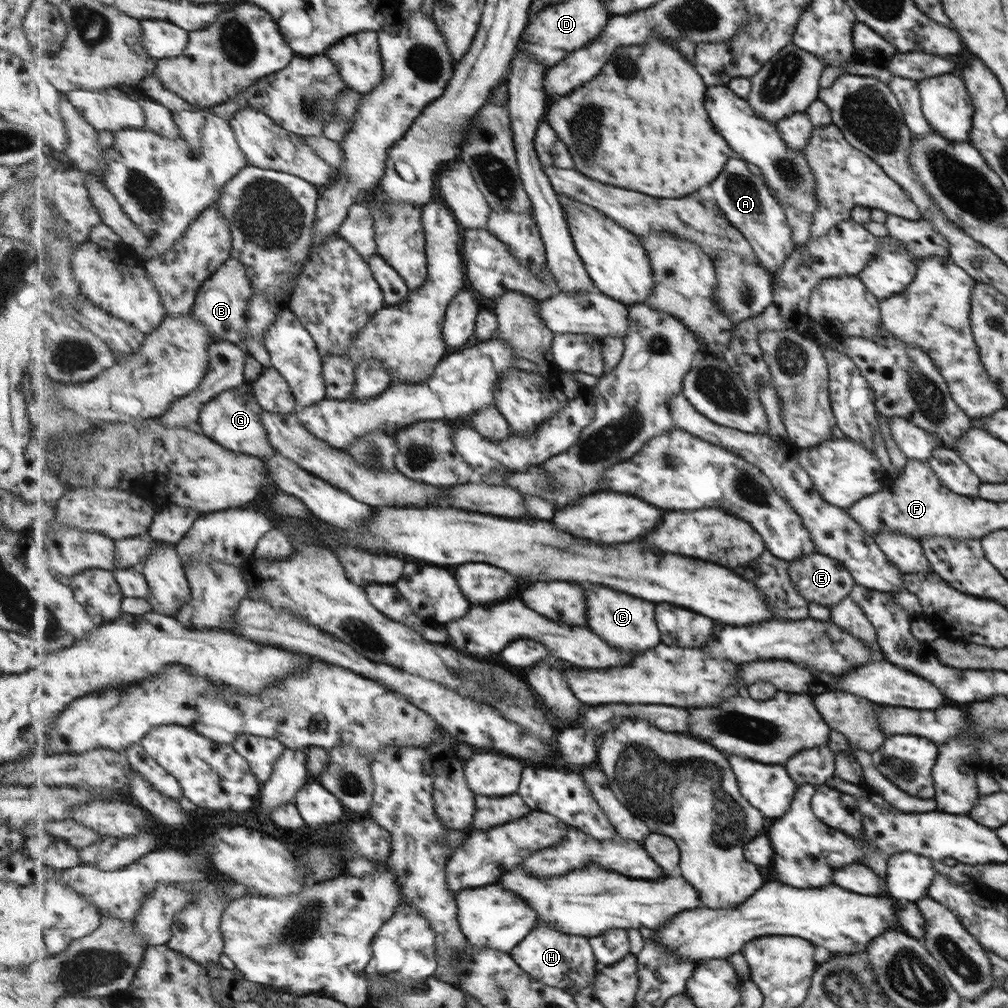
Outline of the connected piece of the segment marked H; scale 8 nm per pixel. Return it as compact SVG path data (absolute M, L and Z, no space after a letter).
M542 921L510 954L533 978L573 996L577 995L576 990L583 990L592 984L599 968L589 937L565 934Z

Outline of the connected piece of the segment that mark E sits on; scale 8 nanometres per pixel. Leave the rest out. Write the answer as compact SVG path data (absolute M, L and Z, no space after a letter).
M815 552L788 561L787 572L799 596L828 608L848 596L855 586L854 578L839 562Z

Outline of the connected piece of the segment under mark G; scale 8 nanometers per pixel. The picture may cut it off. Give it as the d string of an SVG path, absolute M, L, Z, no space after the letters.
M245 382L238 387L218 394L213 400L203 405L200 412L200 423L204 433L217 441L221 446L236 453L245 453L266 458L276 454L275 447L270 443L266 426L262 423L264 409L258 403L254 393L254 385Z

